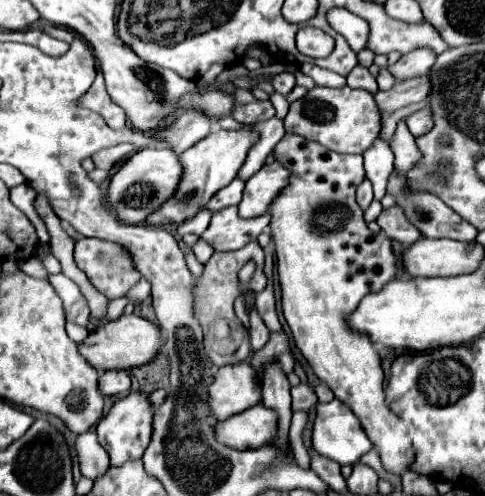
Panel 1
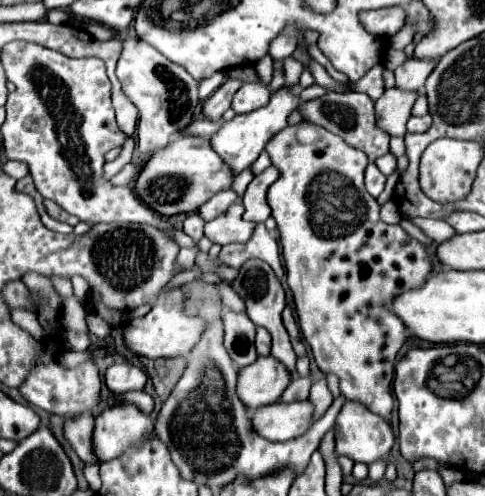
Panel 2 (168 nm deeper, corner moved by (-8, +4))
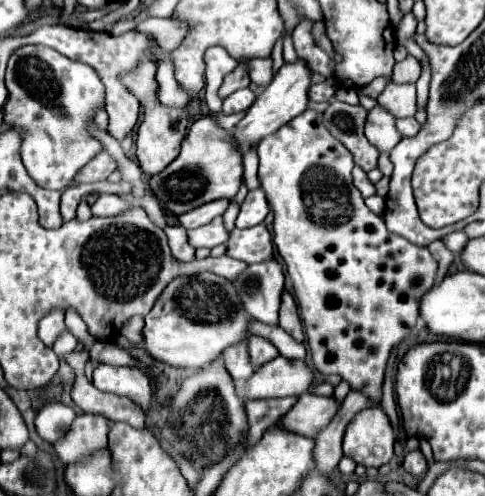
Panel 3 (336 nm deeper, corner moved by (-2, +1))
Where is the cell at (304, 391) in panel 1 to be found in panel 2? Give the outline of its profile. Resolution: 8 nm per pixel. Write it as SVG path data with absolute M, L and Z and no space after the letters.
M298 377L292 381L292 385L284 391L284 395L280 397L280 403L290 403L290 401L304 401L308 399L310 393L310 385L312 381L308 377Z

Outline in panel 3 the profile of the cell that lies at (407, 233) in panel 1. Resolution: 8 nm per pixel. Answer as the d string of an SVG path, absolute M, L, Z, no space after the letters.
M452 232L452 234L446 234L446 236L442 238L442 242L446 244L446 248L448 248L454 256L458 256L460 250L464 248L464 244L468 242L468 238L466 238L466 234L462 234L462 232Z

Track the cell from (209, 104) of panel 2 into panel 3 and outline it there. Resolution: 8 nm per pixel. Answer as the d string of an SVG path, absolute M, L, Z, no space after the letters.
M240 62L238 68L224 78L224 82L222 82L220 90L218 90L218 96L224 100L224 98L228 98L232 92L236 92L238 88L248 88L248 84L250 84L250 78L248 78L248 74L246 74L246 62Z

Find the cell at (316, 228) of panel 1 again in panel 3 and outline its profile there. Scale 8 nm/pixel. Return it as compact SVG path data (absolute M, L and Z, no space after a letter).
M306 110L300 116L296 116L296 120L290 120L286 126L282 126L276 134L262 138L262 142L256 148L258 150L258 158L260 158L258 178L260 178L262 190L266 192L266 200L270 204L272 212L274 212L274 224L272 224L272 228L274 228L274 244L278 248L278 254L286 262L288 276L290 276L292 286L294 286L294 296L296 296L296 302L298 302L298 308L300 308L300 318L304 322L304 332L306 332L306 338L308 338L310 354L312 354L312 368L316 372L324 374L324 376L338 374L338 376L342 376L342 380L346 380L350 384L350 390L362 392L370 402L380 402L386 362L390 358L390 352L410 334L410 326L416 324L416 320L418 320L418 298L422 298L422 294L426 290L430 290L430 286L434 282L434 276L436 276L436 262L430 256L428 248L416 246L416 244L408 242L406 238L402 238L400 234L388 232L384 220L380 216L374 216L366 208L362 194L358 192L358 188L352 182L352 168L354 168L352 154L336 138L322 138L322 136L330 136L330 132L322 126L320 114L314 112L314 110Z

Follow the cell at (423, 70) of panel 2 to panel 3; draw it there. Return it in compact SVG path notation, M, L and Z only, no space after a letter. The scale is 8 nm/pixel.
M388 82L384 92L376 100L396 118L406 118L406 116L416 114L416 86L414 84Z

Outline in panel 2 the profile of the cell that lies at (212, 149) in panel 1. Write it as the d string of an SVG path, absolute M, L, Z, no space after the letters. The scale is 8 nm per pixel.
M284 85L282 89L272 93L268 107L260 107L260 111L252 111L248 115L236 115L232 121L226 121L220 127L220 131L212 137L212 149L232 167L234 173L248 169L264 151L264 145L268 143L268 139L278 131L282 131L284 127L288 127L288 117L298 105L300 105L298 91Z

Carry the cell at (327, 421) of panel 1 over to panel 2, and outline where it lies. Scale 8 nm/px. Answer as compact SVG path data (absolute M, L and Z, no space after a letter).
M346 401L338 419L336 419L336 453L346 455L352 461L362 461L362 463L374 463L378 459L384 459L394 445L394 431L390 423L368 411L362 403L358 401Z

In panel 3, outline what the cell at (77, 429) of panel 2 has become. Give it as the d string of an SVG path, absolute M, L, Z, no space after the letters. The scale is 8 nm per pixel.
M46 402L36 416L36 432L42 440L58 442L70 430L76 412L62 402Z

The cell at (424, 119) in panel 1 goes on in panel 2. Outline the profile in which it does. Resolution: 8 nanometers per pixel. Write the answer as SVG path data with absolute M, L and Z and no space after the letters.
M422 115L422 117L410 117L408 119L408 131L410 133L424 133L432 123L432 117L430 115Z

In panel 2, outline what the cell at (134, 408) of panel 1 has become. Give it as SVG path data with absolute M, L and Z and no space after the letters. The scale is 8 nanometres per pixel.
M114 405L104 409L94 419L94 455L100 463L122 455L128 445L140 443L144 435L152 431L152 421L134 405Z

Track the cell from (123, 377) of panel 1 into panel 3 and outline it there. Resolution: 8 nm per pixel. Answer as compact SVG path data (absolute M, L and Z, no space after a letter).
M98 364L94 368L94 386L102 392L112 392L118 396L126 396L140 404L142 408L148 408L152 398L150 378L140 368L130 366L108 366Z

